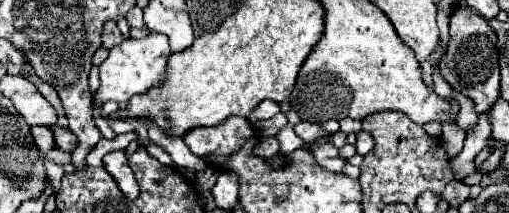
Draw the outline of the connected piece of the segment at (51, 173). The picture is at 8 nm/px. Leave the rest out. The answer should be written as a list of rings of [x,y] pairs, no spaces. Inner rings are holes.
[[[42,155],[42,161],[45,164],[47,176],[50,179],[51,185],[53,186],[52,195],[57,197],[58,191],[60,190],[61,180],[65,172],[61,166],[48,161],[45,155]]]

